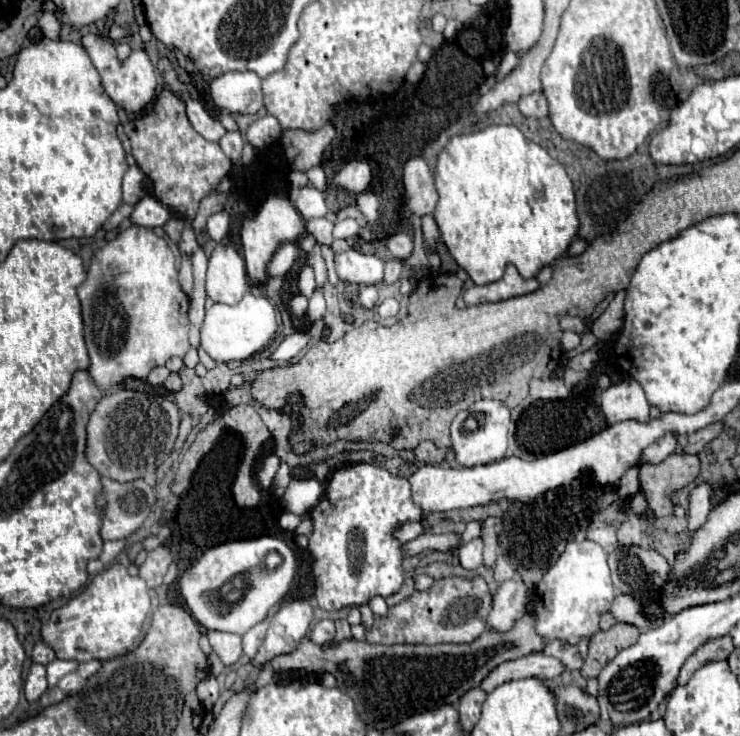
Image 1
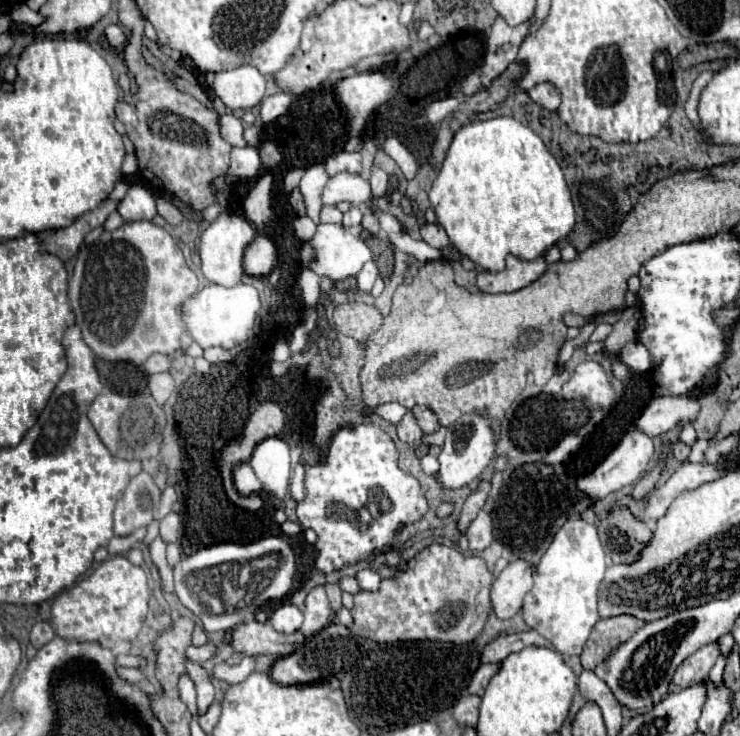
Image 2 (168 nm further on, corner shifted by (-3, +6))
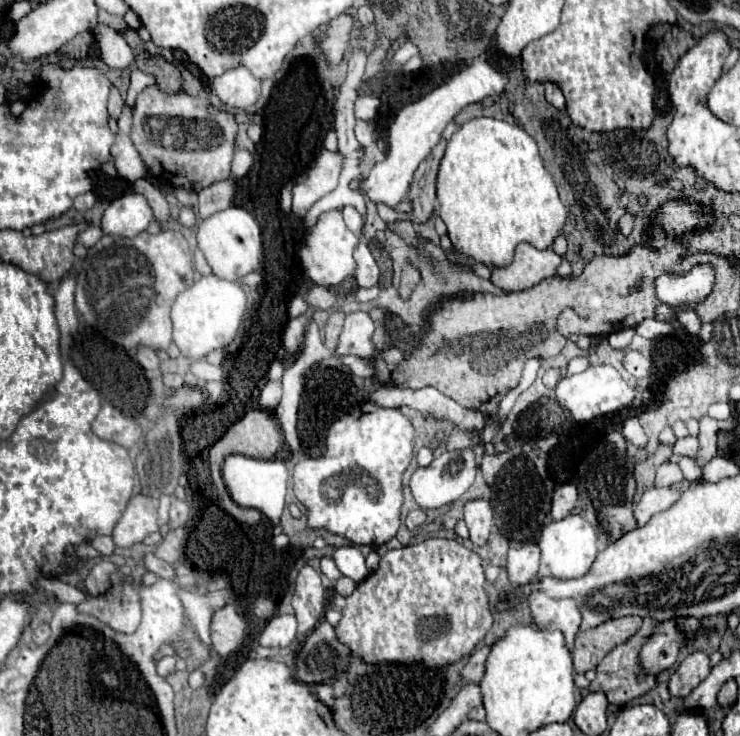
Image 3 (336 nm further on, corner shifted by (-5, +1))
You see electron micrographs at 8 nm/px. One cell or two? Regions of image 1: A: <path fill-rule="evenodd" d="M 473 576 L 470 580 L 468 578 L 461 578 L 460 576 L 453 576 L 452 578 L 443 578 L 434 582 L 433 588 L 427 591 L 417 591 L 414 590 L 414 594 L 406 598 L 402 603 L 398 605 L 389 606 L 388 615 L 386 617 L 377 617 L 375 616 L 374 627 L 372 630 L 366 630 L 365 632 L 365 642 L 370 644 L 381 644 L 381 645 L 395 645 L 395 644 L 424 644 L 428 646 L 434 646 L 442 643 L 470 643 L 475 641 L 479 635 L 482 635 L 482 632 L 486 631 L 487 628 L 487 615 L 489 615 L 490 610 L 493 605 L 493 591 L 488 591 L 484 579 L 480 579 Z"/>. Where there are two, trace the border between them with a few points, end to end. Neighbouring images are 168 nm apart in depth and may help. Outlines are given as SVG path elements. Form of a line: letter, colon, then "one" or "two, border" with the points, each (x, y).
A: one

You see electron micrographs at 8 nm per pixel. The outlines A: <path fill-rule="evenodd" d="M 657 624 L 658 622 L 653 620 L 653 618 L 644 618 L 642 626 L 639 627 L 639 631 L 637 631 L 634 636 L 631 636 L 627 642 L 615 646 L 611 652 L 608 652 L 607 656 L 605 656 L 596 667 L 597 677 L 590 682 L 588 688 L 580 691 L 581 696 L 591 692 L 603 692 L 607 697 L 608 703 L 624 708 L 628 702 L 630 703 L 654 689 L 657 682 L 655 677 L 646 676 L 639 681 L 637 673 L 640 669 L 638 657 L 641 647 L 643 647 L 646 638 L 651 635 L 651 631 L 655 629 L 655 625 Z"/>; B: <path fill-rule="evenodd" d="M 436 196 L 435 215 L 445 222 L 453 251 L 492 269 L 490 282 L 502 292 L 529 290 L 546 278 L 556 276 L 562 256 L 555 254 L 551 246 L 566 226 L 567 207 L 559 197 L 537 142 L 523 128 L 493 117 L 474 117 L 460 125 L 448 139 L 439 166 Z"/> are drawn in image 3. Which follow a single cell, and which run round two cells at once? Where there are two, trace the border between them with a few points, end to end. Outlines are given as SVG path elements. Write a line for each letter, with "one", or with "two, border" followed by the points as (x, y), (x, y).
A: one
B: two, border (550, 249), (538, 249), (530, 243), (521, 242), (506, 265), (492, 269)

